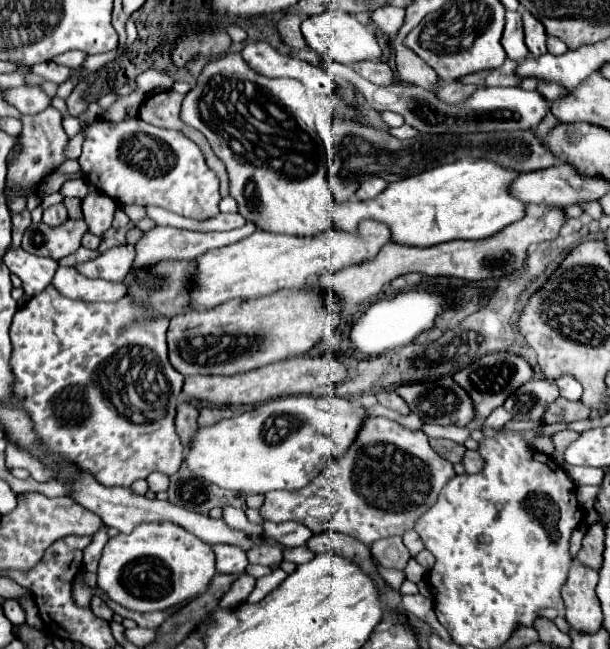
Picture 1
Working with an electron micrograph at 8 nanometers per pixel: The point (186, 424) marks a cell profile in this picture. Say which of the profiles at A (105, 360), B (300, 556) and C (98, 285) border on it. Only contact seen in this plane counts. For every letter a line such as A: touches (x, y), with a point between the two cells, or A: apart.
A: touches (174, 425)
B: apart
C: apart

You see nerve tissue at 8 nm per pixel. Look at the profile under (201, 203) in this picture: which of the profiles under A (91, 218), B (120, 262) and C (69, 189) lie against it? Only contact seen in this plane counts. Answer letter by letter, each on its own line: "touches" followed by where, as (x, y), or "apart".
A: touches (109, 197)
B: apart
C: touches (91, 183)

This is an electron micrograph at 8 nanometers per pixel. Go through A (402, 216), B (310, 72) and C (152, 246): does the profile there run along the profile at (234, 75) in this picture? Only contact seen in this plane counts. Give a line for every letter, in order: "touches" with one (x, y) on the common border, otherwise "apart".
A: touches (331, 218)
B: touches (269, 76)
C: touches (253, 222)

